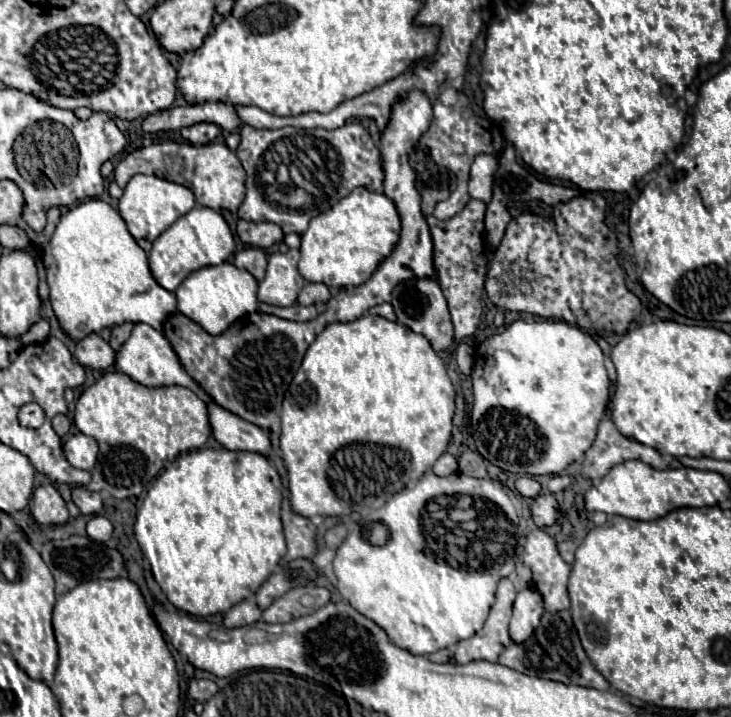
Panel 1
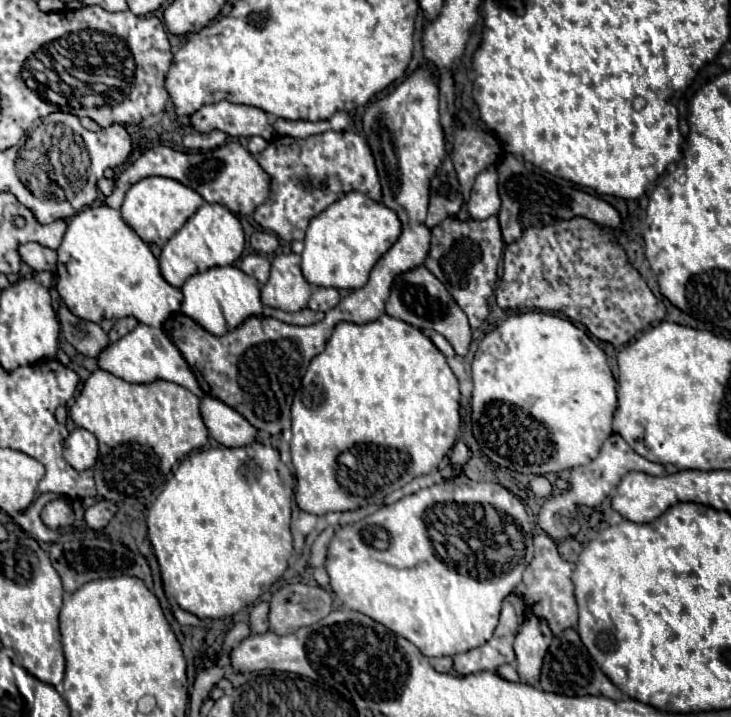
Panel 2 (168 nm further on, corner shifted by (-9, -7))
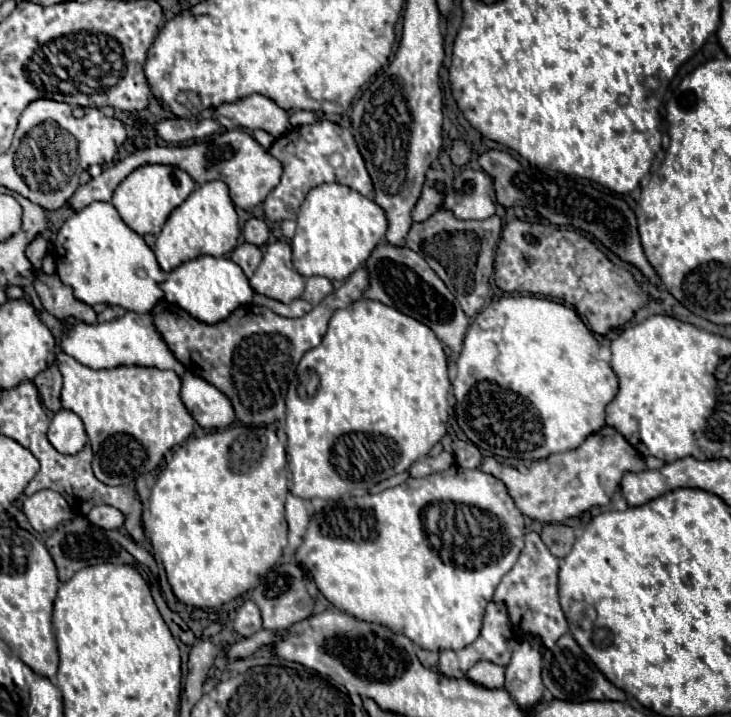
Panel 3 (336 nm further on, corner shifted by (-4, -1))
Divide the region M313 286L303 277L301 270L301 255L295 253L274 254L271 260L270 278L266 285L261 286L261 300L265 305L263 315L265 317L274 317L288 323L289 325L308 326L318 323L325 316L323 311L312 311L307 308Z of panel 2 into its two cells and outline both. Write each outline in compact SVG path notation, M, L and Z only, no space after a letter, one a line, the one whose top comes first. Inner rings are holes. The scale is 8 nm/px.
M274 254L270 278L261 286L263 305L287 312L301 311L307 308L311 293L313 286L302 274L301 255Z
M265 306L263 315L265 317L274 317L274 319L278 319L289 325L308 326L321 321L325 313L323 311L312 311L309 308L301 309L301 311L287 312Z

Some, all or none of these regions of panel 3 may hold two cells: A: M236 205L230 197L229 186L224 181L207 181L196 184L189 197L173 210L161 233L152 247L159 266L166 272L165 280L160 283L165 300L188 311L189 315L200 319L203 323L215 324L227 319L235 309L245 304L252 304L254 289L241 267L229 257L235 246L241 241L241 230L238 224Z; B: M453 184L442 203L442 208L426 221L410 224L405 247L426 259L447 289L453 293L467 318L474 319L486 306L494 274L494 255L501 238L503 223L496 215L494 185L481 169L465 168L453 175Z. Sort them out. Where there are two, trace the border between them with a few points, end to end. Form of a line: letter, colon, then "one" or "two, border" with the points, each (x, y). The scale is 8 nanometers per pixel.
A: two, border (228, 256), (197, 255), (194, 258), (180, 262), (166, 272)
B: two, border (441, 208), (448, 209), (457, 218), (462, 220), (482, 219), (492, 214), (495, 215)

